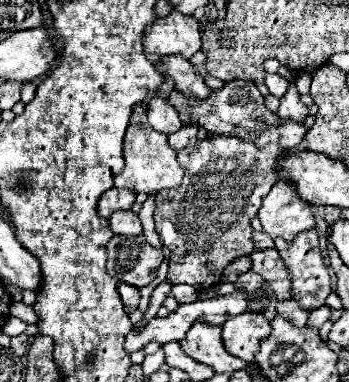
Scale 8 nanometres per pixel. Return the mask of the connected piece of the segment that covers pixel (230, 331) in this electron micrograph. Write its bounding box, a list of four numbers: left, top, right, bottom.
[223,312,271,362]

